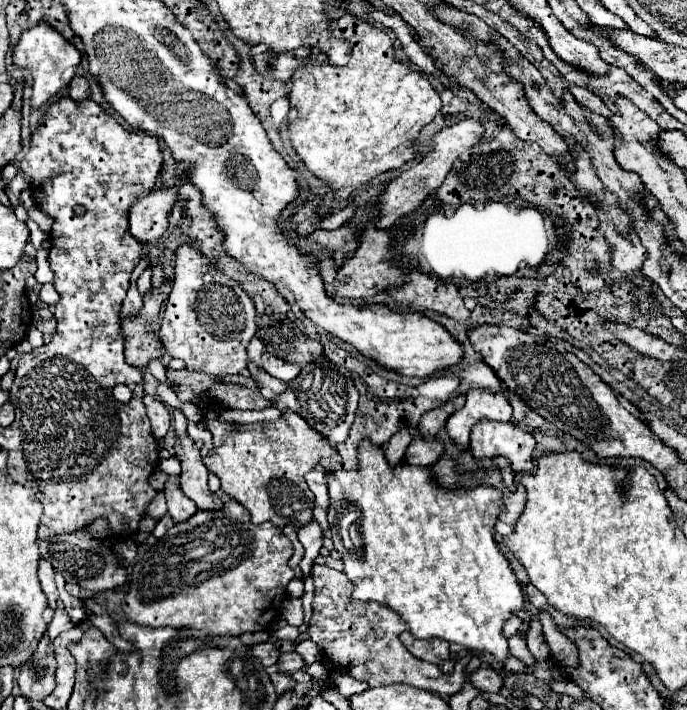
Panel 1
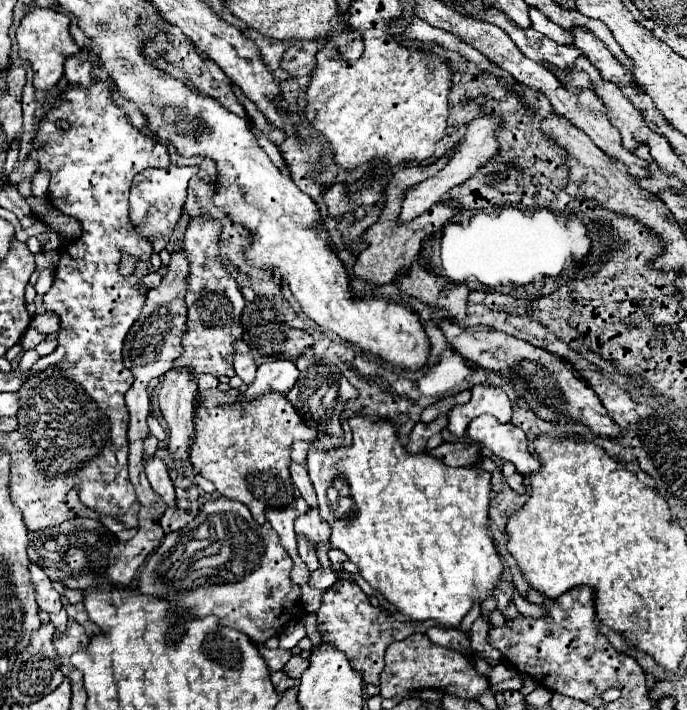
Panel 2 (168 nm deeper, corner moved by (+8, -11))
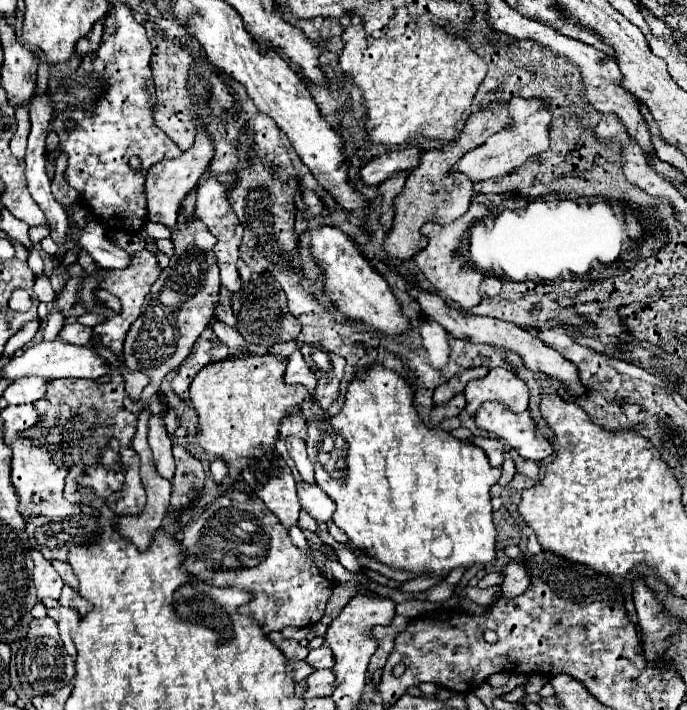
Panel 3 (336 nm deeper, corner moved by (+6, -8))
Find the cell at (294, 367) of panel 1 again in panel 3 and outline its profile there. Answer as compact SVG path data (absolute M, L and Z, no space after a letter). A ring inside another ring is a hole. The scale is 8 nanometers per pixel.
M296 351L296 353L292 353L290 357L288 357L288 369L286 369L286 377L284 377L288 383L300 383L300 385L304 385L308 391L312 391L314 387L316 387L316 377L314 377L314 373L310 371L310 367L306 365L306 361L304 361L304 357L302 357L302 353L300 351Z

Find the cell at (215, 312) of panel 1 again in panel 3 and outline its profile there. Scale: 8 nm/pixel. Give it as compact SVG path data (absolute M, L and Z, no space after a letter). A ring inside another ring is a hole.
M204 175L200 181L198 181L198 201L196 201L196 217L200 217L200 221L204 221L210 231L216 235L218 243L216 243L216 257L218 257L218 265L220 265L220 281L222 285L228 285L228 291L240 291L240 277L238 277L238 271L236 271L236 261L238 261L238 247L240 247L240 241L242 241L242 235L244 235L244 229L228 201L228 187L222 185L214 175Z

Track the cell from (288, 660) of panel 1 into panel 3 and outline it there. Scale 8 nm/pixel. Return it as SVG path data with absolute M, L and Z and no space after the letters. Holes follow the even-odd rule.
M320 647L320 649L312 649L306 657L306 661L314 667L314 669L326 669L334 665L334 653L328 647Z

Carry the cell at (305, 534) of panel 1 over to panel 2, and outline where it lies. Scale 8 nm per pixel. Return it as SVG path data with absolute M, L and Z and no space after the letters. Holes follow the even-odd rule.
M308 510L304 516L298 516L294 526L296 526L296 534L308 538L314 544L314 548L318 548L320 544L326 544L330 538L330 528L318 516L318 510Z

